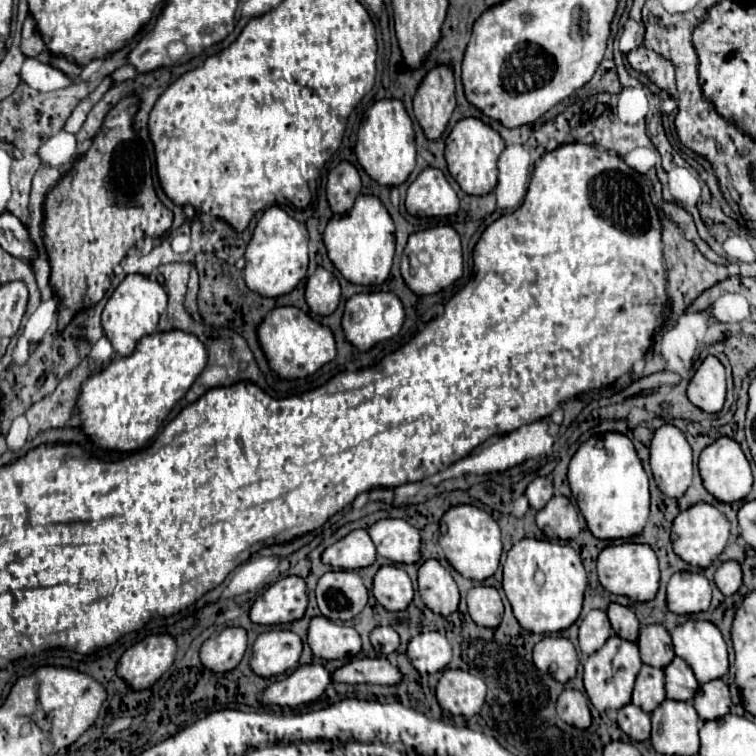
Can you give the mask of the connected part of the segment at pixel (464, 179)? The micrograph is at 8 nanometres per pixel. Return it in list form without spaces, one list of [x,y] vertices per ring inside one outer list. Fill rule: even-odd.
[[[461,119],[445,141],[445,159],[451,177],[469,195],[487,195],[497,185],[497,159],[505,149],[505,141],[489,125],[479,119]]]

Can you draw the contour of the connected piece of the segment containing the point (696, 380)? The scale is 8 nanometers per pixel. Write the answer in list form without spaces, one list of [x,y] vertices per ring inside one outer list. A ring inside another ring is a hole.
[[[707,355],[687,387],[689,401],[707,411],[717,413],[725,403],[725,369],[717,357]]]

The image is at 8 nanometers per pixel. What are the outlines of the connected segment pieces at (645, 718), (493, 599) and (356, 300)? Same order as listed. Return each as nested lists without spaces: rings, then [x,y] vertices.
[[[631,703],[617,711],[617,723],[633,741],[647,741],[651,735],[649,715]]]
[[[475,585],[467,593],[467,607],[469,615],[477,625],[483,627],[497,627],[503,617],[503,601],[495,587]]]
[[[357,293],[345,303],[345,313],[341,319],[341,327],[345,339],[357,347],[357,351],[365,353],[373,349],[377,343],[395,337],[403,325],[405,311],[395,293]]]

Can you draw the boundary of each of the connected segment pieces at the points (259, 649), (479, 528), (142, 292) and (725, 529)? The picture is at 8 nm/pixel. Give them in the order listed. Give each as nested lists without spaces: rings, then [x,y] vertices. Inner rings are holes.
[[[285,629],[261,633],[251,649],[249,665],[261,677],[273,677],[295,667],[303,651],[299,635]]]
[[[453,505],[445,511],[439,527],[439,545],[455,571],[473,581],[491,577],[499,567],[501,531],[495,519],[475,505]]]
[[[139,273],[127,275],[121,281],[121,285],[115,289],[115,293],[109,297],[103,309],[103,317],[101,317],[105,337],[111,341],[115,353],[119,353],[121,357],[129,357],[141,337],[157,331],[159,317],[161,313],[165,313],[165,307],[167,307],[167,293],[163,285]]]
[[[695,503],[693,507],[681,511],[675,521],[673,521],[673,531],[671,531],[671,541],[673,541],[673,551],[687,561],[693,567],[707,567],[711,561],[725,549],[729,541],[729,521],[727,517],[711,503]]]

